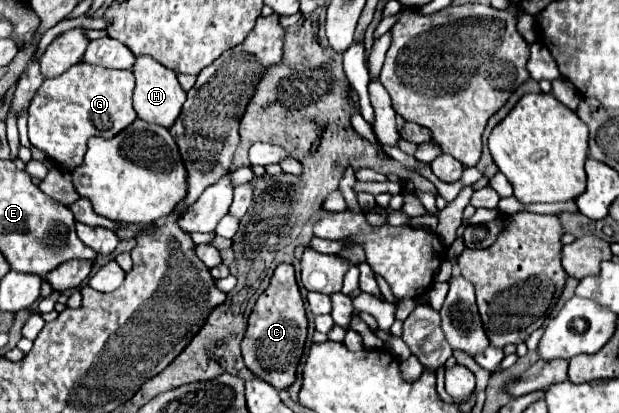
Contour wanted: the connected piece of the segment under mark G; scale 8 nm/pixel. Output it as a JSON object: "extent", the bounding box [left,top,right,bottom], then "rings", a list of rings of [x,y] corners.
{"extent":[29,62,135,170],"rings":[[[85,62],[75,64],[65,74],[57,78],[47,78],[41,88],[35,92],[31,104],[29,104],[29,140],[39,150],[45,150],[47,156],[61,168],[71,170],[77,164],[83,162],[87,140],[91,136],[103,136],[111,138],[123,128],[127,128],[135,118],[135,110],[131,106],[131,94],[135,88],[135,78],[131,70],[109,70],[101,66],[91,66]]]}

